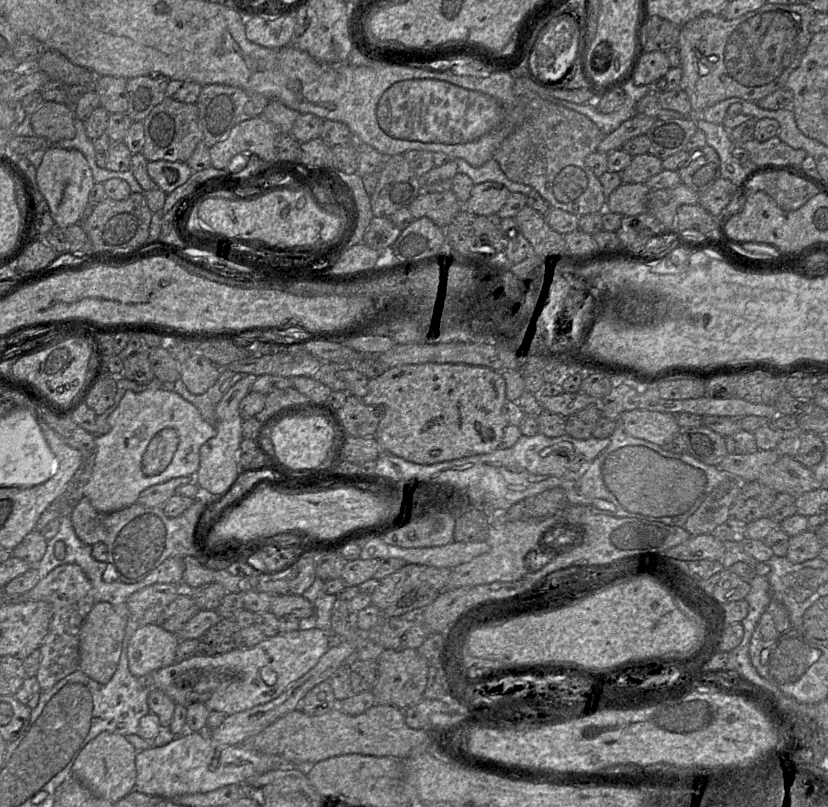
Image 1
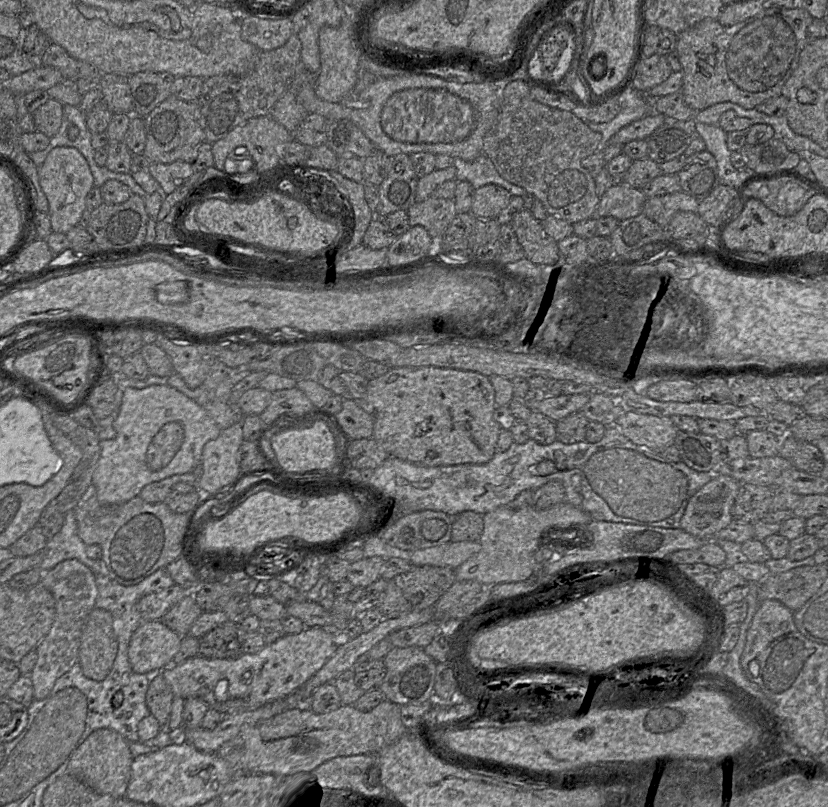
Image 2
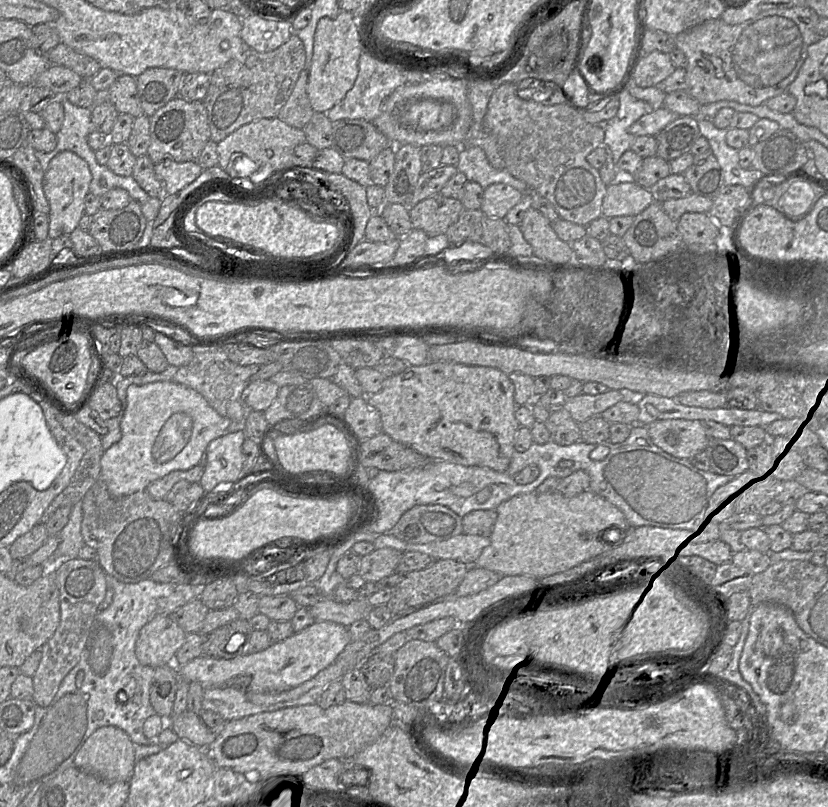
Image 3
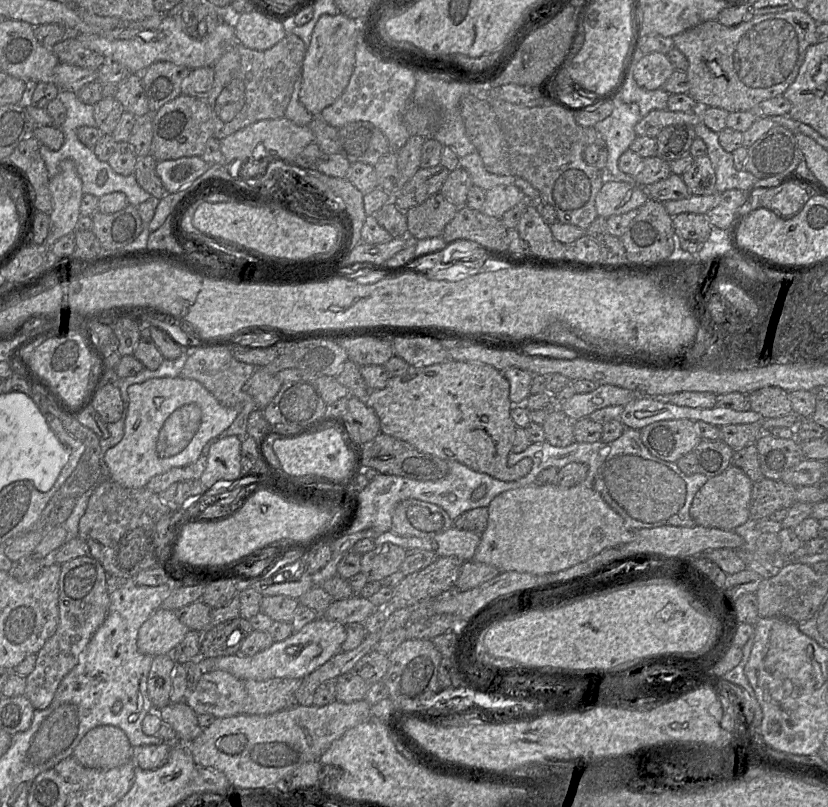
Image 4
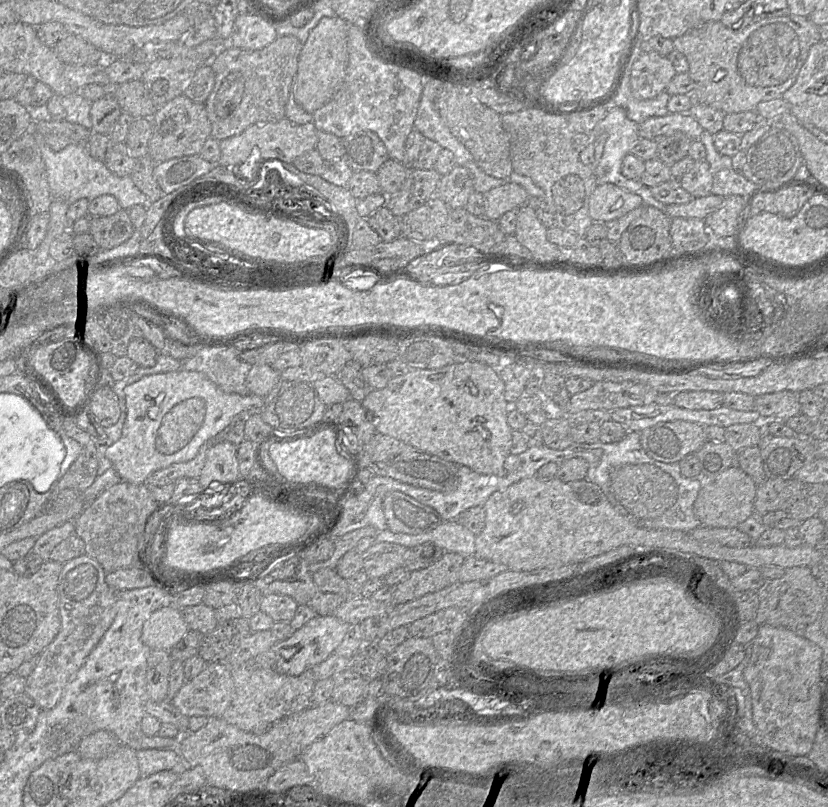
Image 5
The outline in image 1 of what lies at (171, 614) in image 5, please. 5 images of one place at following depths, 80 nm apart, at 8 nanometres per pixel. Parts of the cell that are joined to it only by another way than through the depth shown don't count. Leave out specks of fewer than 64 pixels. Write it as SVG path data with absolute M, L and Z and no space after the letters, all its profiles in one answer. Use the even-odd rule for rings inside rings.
M157 623L138 627L133 633L127 650L130 672L143 679L163 667L175 663L180 639Z

